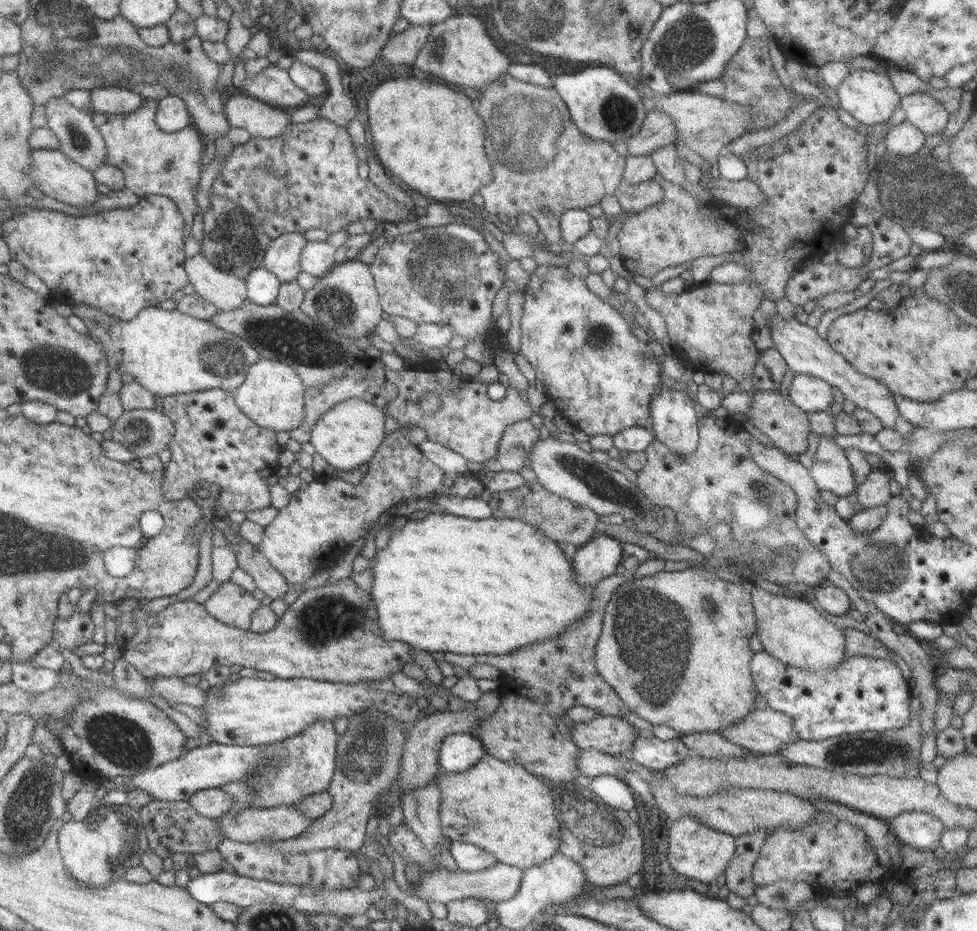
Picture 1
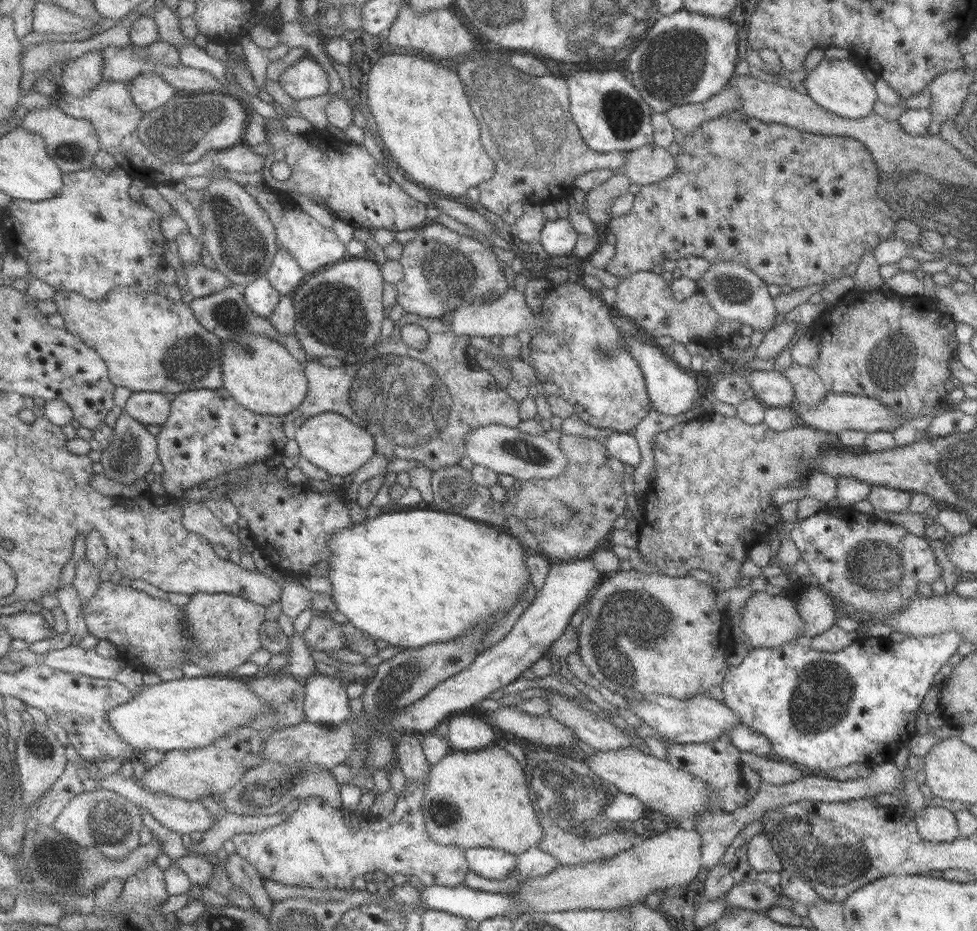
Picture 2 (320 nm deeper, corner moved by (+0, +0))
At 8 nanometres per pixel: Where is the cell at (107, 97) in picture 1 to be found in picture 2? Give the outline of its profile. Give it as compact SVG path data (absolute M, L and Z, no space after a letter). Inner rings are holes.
M100 51L85 52L76 59L65 62L60 70L59 90L74 97L82 97L95 88L102 80L102 56Z

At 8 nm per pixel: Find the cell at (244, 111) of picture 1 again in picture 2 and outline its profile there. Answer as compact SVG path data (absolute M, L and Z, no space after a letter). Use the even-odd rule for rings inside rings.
M193 92L188 96L175 95L167 105L144 112L137 123L139 143L149 149L163 163L191 164L208 151L219 151L241 144L241 135L247 124L248 113L241 100L234 95L221 92Z

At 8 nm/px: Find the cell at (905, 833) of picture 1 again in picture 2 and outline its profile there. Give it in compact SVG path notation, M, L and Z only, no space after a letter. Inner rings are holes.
M927 804L914 818L917 832L929 842L951 842L960 838L954 813L943 807Z

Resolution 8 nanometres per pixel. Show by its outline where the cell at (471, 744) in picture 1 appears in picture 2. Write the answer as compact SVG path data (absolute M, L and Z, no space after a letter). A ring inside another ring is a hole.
M455 716L447 722L447 743L452 751L471 752L492 746L495 728L475 716Z

